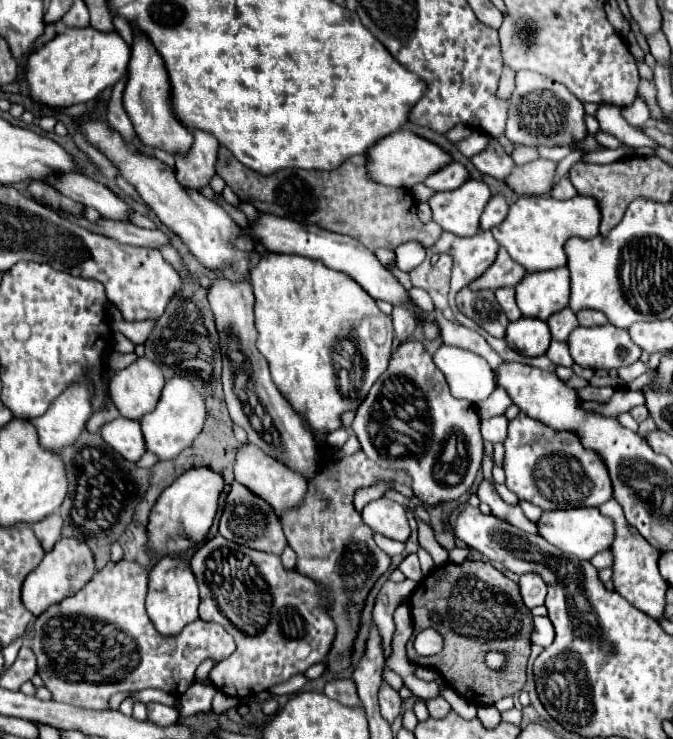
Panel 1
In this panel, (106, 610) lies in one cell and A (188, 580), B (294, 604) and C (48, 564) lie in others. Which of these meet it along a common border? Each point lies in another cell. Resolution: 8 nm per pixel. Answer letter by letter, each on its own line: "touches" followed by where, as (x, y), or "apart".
A: touches (149, 616)
B: touches (227, 631)
C: touches (67, 597)

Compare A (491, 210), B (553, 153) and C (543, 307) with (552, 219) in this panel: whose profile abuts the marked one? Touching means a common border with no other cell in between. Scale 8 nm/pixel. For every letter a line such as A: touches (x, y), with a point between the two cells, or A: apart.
A: touches (503, 220)
B: apart
C: touches (546, 269)

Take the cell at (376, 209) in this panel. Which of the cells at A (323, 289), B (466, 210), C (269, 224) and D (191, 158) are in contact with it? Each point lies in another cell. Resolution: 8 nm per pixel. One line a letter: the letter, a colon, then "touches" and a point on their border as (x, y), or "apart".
A: apart
B: touches (437, 225)
C: touches (319, 227)
D: touches (216, 160)

